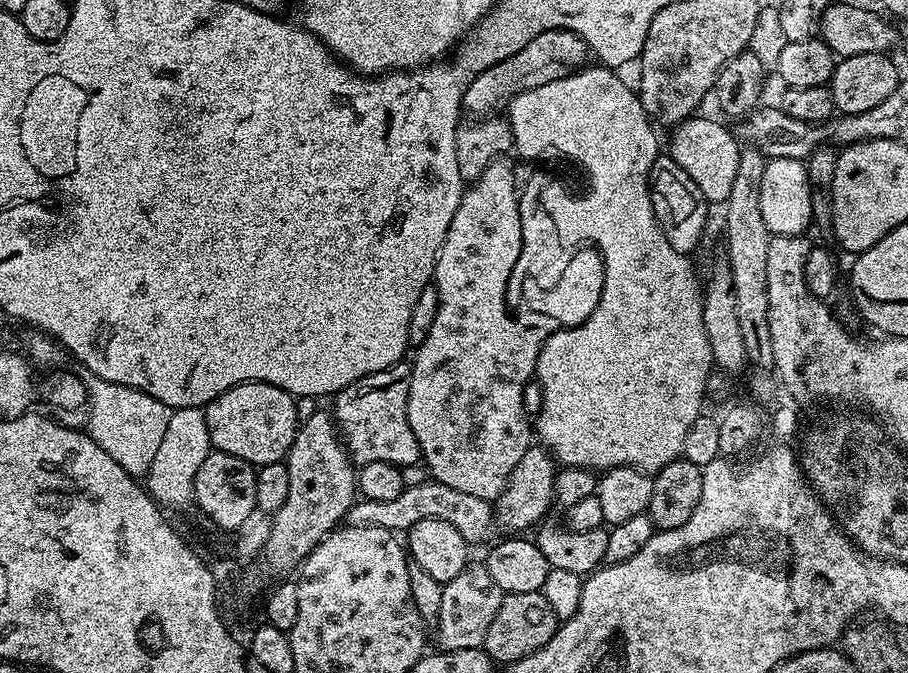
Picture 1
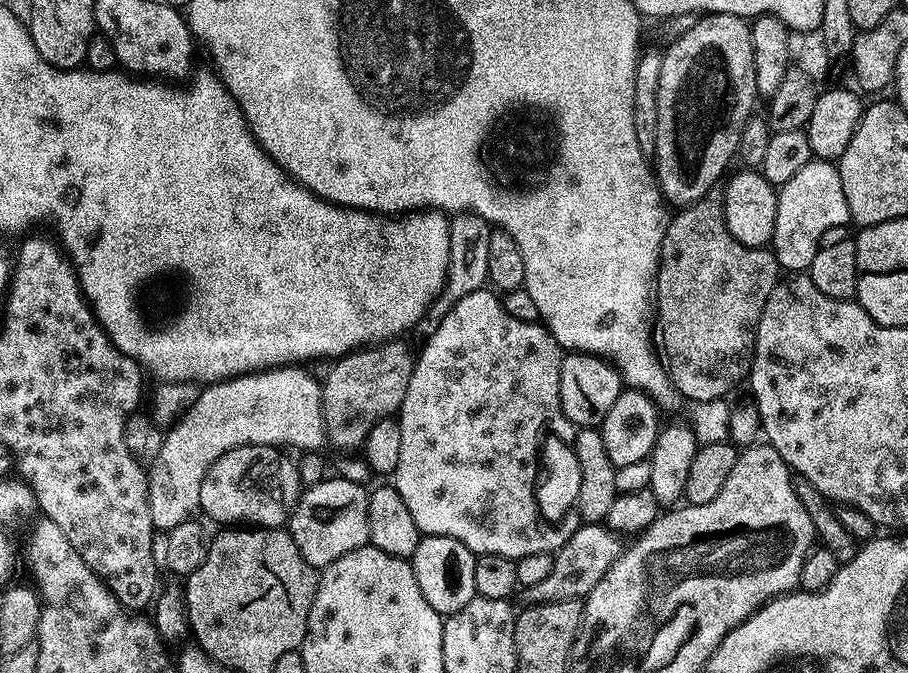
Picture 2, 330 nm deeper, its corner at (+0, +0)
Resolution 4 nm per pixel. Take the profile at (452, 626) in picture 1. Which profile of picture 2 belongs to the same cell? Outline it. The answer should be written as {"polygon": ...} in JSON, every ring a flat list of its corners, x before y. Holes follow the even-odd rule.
{"polygon":[[581,523,579,527,580,529,576,533,573,531,568,541,554,553,554,566,549,576,543,582,538,582,538,586,523,589,525,605,549,604,563,600,583,601,584,597,590,594,590,590,594,590,594,586,602,582,606,570,614,566,622,551,621,537,605,527,603,523]]}

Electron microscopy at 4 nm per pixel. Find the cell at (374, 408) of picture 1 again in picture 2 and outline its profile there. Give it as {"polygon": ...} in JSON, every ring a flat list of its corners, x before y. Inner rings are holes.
{"polygon":[[458,212,449,219,450,230,450,258,448,259,448,273,444,288,440,291,440,297,418,318,414,332,420,338,426,338,442,326,442,318,450,314,450,310,466,294,479,292,488,284,488,267,490,266,490,234,493,225,486,218,482,218,477,212]]}

